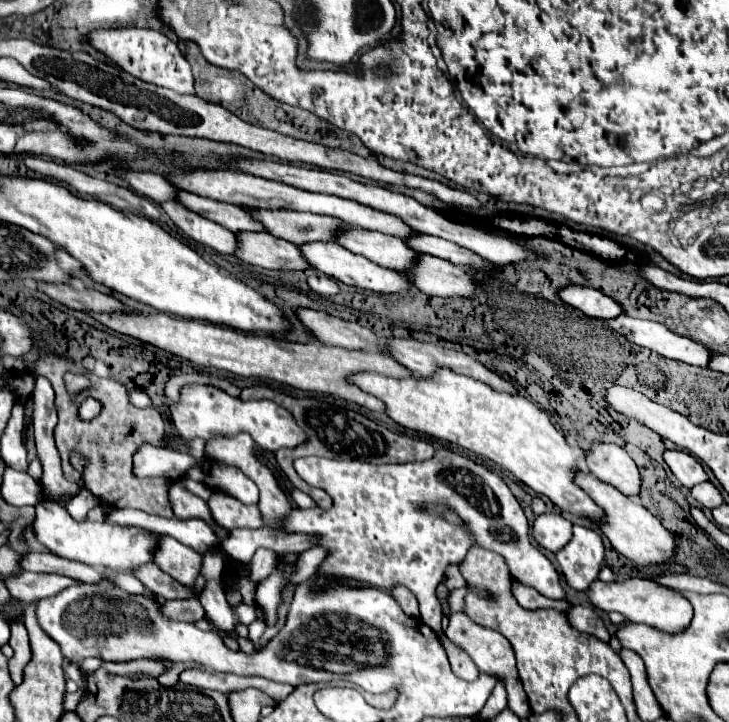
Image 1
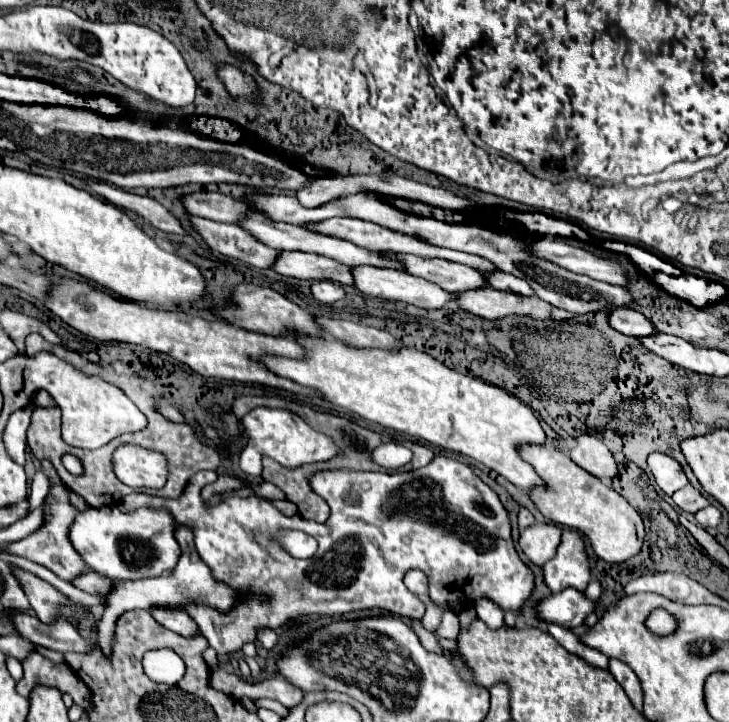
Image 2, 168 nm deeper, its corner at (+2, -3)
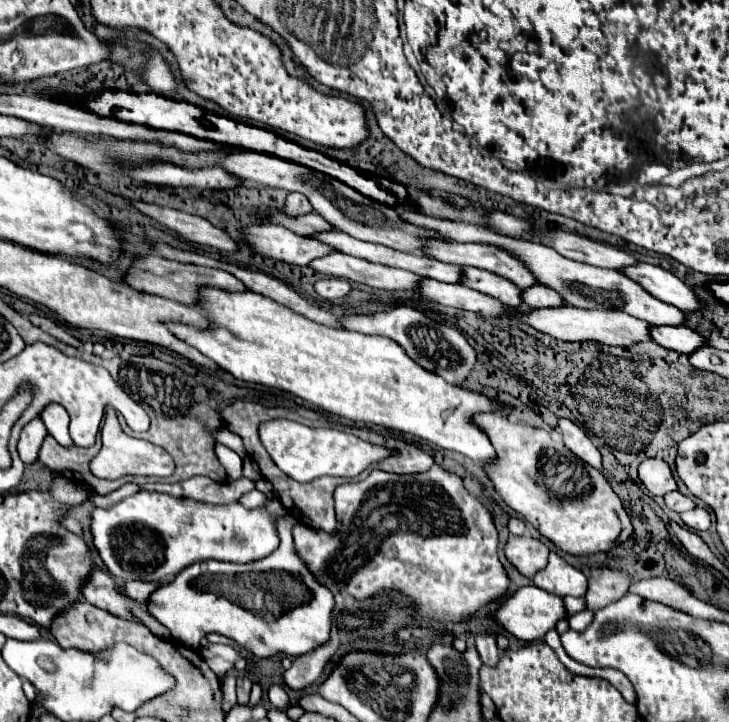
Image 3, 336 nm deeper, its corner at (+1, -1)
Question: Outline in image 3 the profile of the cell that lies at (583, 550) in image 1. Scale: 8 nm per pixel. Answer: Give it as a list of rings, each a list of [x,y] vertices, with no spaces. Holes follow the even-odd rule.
[[[550,552],[548,566],[542,568],[532,580],[538,588],[558,596],[584,596],[588,586],[586,576],[556,552]]]

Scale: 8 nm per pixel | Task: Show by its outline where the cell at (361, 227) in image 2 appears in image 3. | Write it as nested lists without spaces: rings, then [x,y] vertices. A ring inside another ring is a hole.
[[[426,240],[422,244],[424,256],[436,256],[436,260],[446,260],[450,264],[458,266],[474,266],[488,272],[494,272],[498,276],[506,276],[512,284],[518,284],[520,288],[538,284],[536,278],[508,252],[484,246],[484,244],[458,244],[458,242],[446,242],[446,240]]]

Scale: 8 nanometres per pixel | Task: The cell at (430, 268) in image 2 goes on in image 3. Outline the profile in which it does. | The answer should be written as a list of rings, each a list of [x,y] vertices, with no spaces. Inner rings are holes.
[[[462,268],[462,284],[482,294],[494,296],[496,300],[502,300],[502,304],[510,304],[510,306],[522,304],[520,288],[514,286],[510,280],[496,276],[492,272],[478,270],[478,268]]]

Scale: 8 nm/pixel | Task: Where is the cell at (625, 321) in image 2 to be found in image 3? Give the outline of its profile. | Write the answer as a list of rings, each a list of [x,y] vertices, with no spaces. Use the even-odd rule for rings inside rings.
[[[650,326],[650,338],[652,338],[652,342],[656,342],[668,350],[676,350],[680,354],[690,354],[698,346],[706,344],[704,338],[700,334],[696,334],[694,330],[690,330],[688,326],[682,326],[682,328]]]

